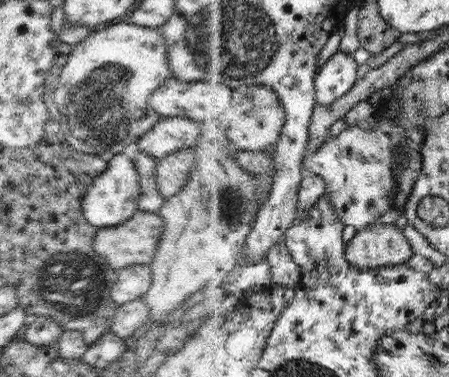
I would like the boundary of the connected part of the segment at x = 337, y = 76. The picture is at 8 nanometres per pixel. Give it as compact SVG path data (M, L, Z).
M347 52L334 54L317 74L317 100L330 107L358 84L358 62Z

